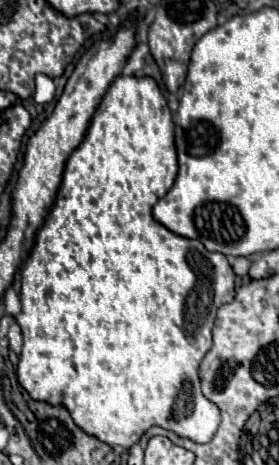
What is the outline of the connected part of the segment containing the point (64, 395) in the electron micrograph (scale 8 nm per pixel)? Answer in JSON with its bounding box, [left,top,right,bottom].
[16,77,234,449]

